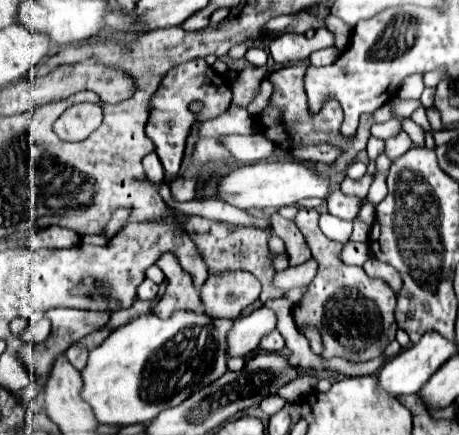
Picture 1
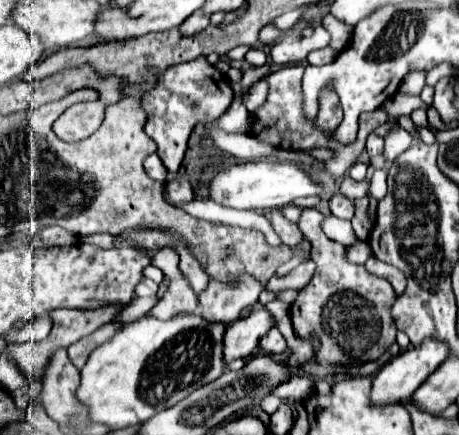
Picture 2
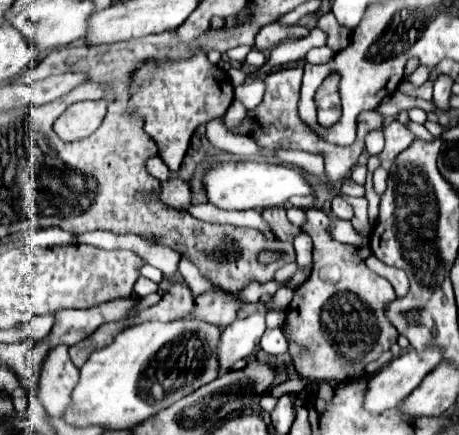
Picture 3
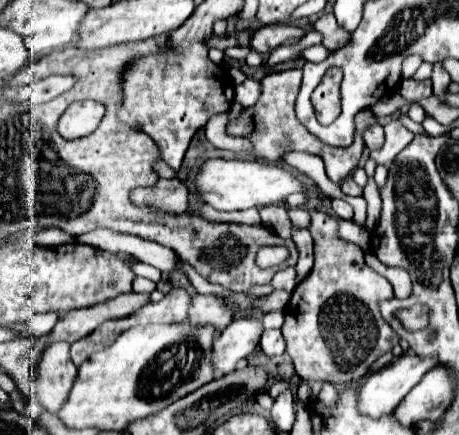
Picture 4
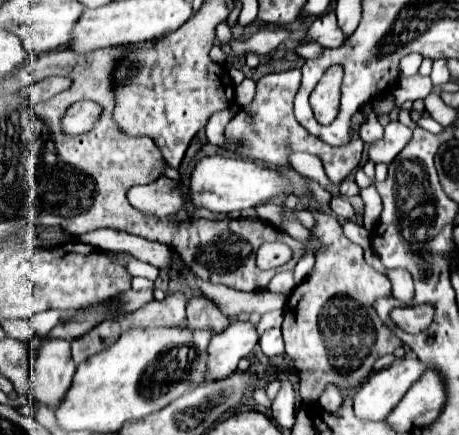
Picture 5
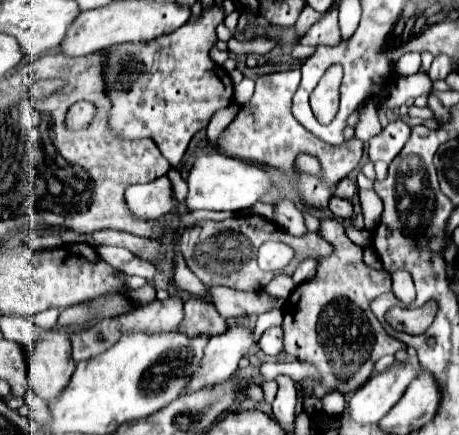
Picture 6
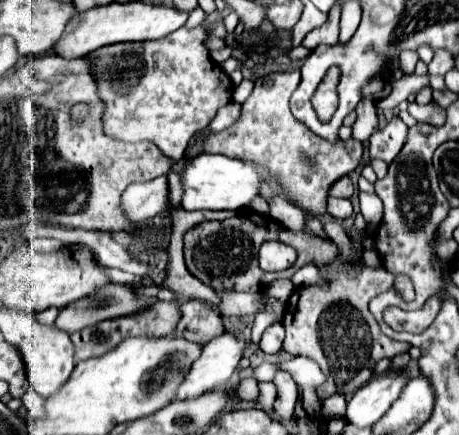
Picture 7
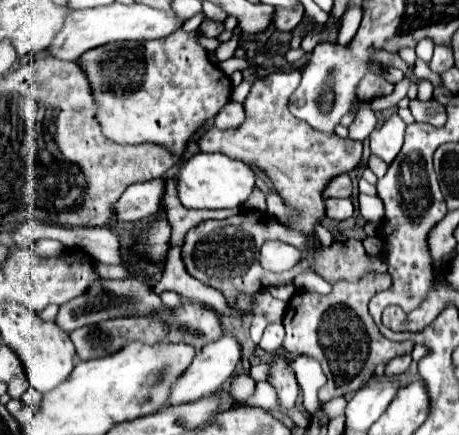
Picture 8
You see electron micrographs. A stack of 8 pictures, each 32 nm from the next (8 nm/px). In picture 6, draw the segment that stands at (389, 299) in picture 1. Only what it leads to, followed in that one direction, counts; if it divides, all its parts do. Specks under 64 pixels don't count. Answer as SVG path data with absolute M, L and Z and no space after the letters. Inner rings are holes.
M320 218L318 234L332 246L332 252L324 258L318 258L316 276L310 282L296 286L296 290L288 296L288 300L284 304L284 322L282 322L284 350L290 356L294 352L294 358L316 366L316 370L320 372L320 380L312 382L308 386L308 392L314 398L322 398L332 388L340 390L340 392L350 392L350 390L360 388L372 376L376 360L404 348L404 344L400 340L396 340L384 332L384 326L376 320L374 312L370 310L370 302L374 298L382 296L384 292L390 292L390 278L388 278L390 274L378 272L364 264L362 248L348 240L348 236L344 234L344 226L336 218Z

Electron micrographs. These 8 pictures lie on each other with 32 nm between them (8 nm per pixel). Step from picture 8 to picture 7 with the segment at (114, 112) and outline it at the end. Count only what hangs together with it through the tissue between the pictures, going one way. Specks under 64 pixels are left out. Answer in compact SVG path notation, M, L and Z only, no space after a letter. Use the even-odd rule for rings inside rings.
M210 14L196 28L184 26L160 40L112 44L90 54L94 58L96 78L100 80L100 98L106 104L104 130L112 138L122 142L150 140L162 150L164 156L168 156L174 162L178 162L184 156L190 138L198 130L204 130L222 106L232 102L232 88L234 88L232 80L216 62L210 60L208 46L204 44L210 38L208 26L220 20L222 18L218 14Z

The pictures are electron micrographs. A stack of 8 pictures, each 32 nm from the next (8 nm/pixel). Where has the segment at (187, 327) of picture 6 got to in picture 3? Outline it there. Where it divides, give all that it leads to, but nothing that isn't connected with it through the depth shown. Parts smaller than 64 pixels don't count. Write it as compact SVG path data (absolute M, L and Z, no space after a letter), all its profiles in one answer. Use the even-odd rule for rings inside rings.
M256 281L248 282L240 292L230 292L220 286L214 286L206 294L196 296L194 318L226 328L236 320L238 310L244 304L257 303L260 296L262 296L262 284Z

